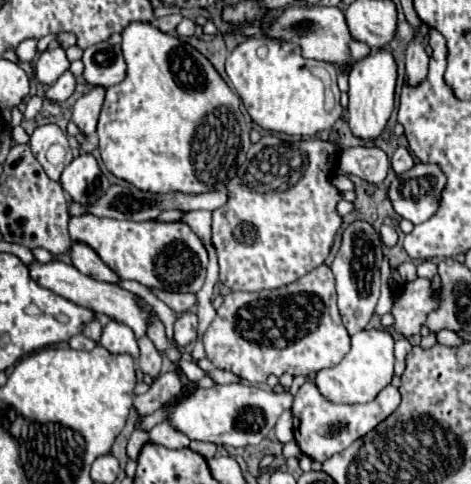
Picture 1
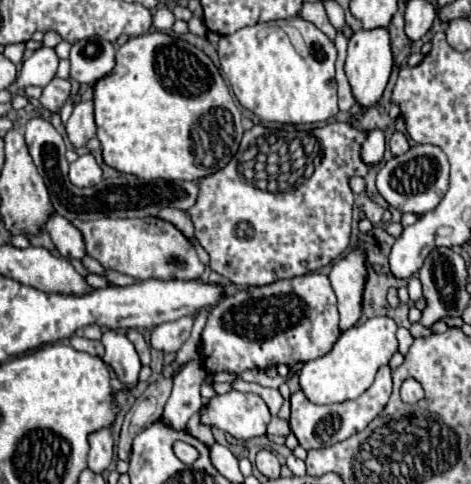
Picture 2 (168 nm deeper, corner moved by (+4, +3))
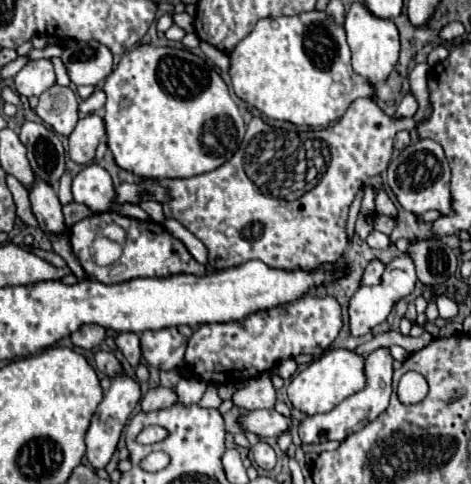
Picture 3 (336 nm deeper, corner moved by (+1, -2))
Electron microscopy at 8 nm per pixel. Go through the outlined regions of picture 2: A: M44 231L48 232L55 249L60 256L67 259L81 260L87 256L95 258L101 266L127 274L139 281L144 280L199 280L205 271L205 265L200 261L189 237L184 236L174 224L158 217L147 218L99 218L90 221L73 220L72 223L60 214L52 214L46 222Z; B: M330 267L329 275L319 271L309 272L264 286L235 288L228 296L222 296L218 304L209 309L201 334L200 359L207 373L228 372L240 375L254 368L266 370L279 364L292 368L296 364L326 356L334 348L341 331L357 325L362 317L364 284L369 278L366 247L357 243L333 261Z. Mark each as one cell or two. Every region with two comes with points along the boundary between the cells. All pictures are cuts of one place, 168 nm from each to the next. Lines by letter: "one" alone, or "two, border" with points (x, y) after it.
A: two, border (72, 223), (81, 234), (87, 255)
B: two, border (329, 275), (328, 279), (336, 298), (340, 331)

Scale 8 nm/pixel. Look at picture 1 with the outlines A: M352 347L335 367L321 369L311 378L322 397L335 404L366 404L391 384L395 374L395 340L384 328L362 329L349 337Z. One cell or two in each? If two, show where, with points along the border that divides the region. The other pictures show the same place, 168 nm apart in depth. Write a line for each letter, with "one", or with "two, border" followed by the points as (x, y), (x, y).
A: one

